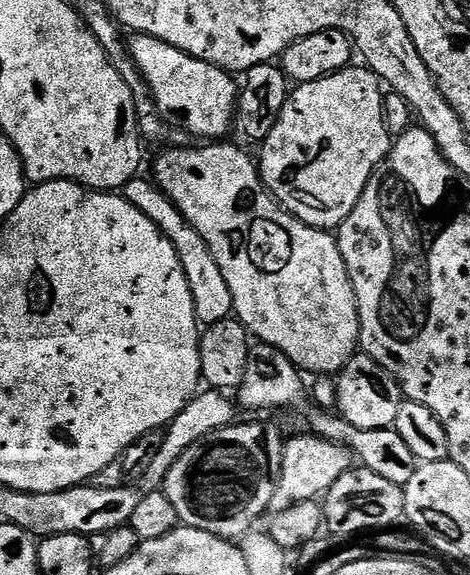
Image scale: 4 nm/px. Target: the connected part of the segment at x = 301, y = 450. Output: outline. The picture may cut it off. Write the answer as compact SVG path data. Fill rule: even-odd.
M305 434L305 436L288 436L284 441L282 466L280 476L276 480L276 489L272 499L271 511L284 512L298 502L316 500L323 497L324 493L346 474L350 467L350 453L340 444L323 440L321 436Z

